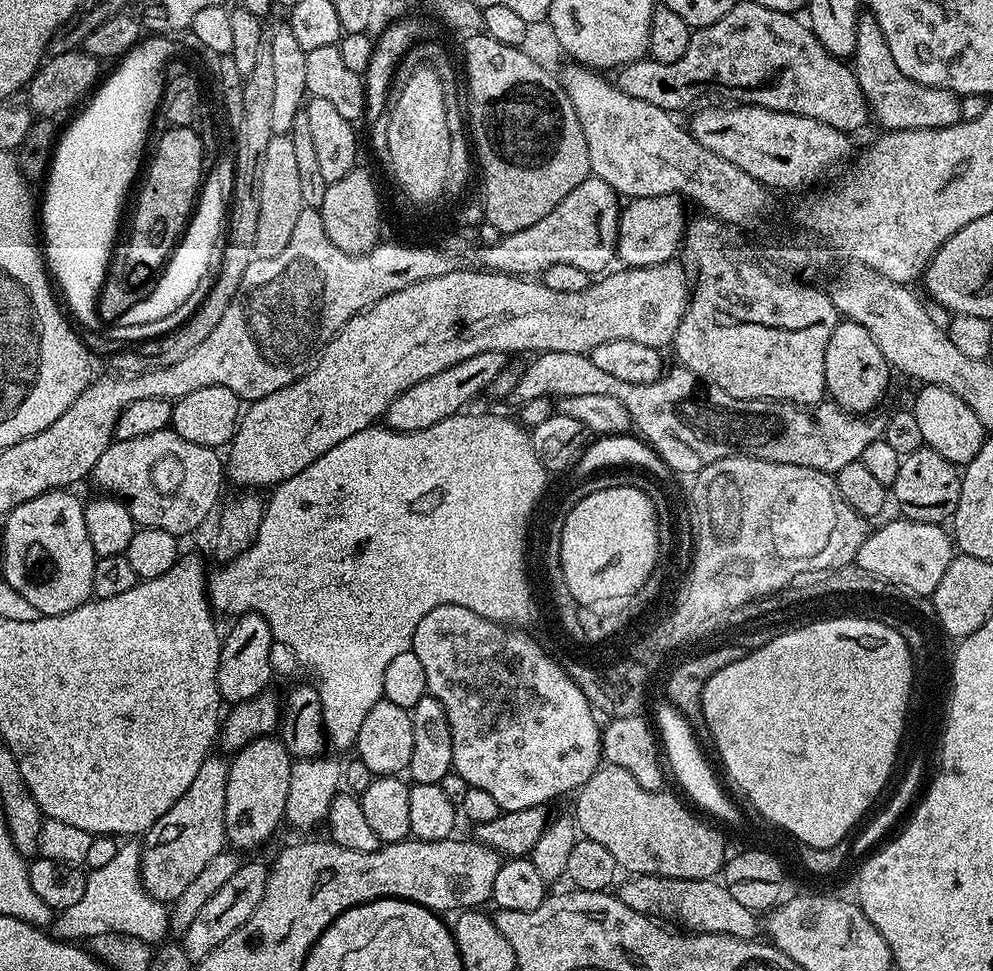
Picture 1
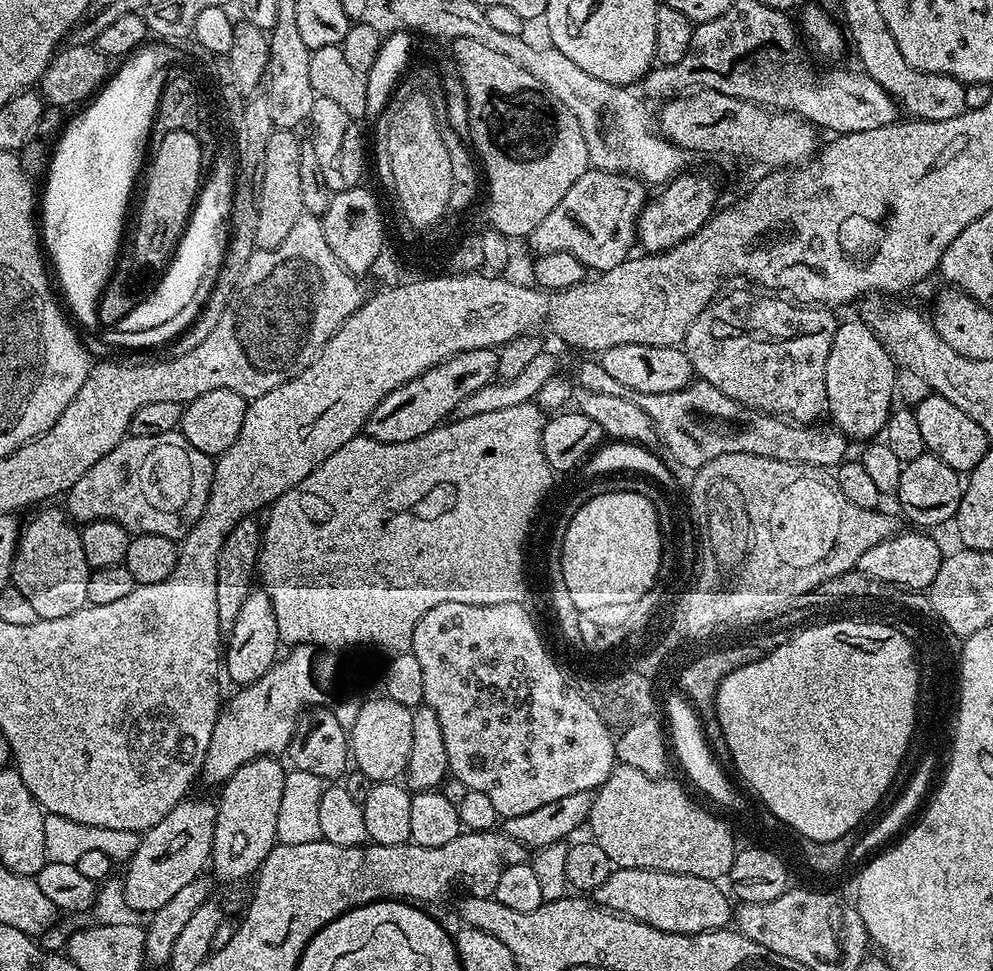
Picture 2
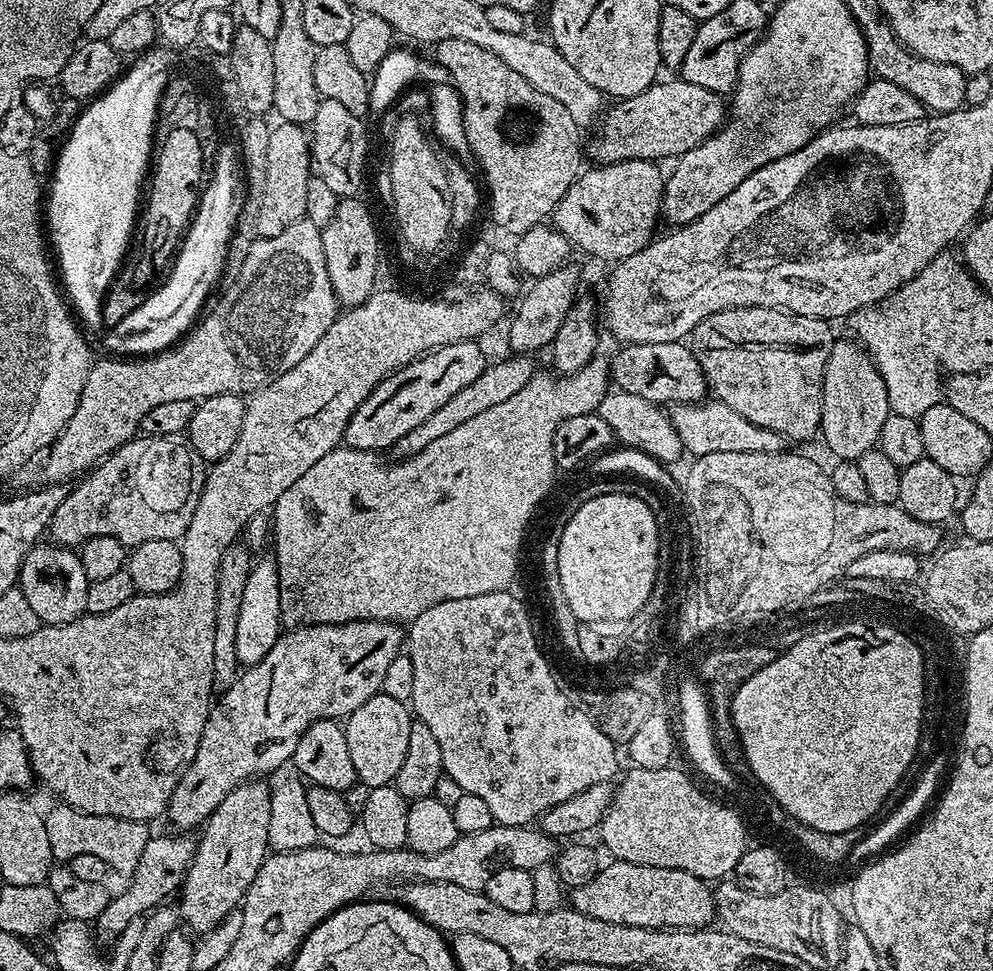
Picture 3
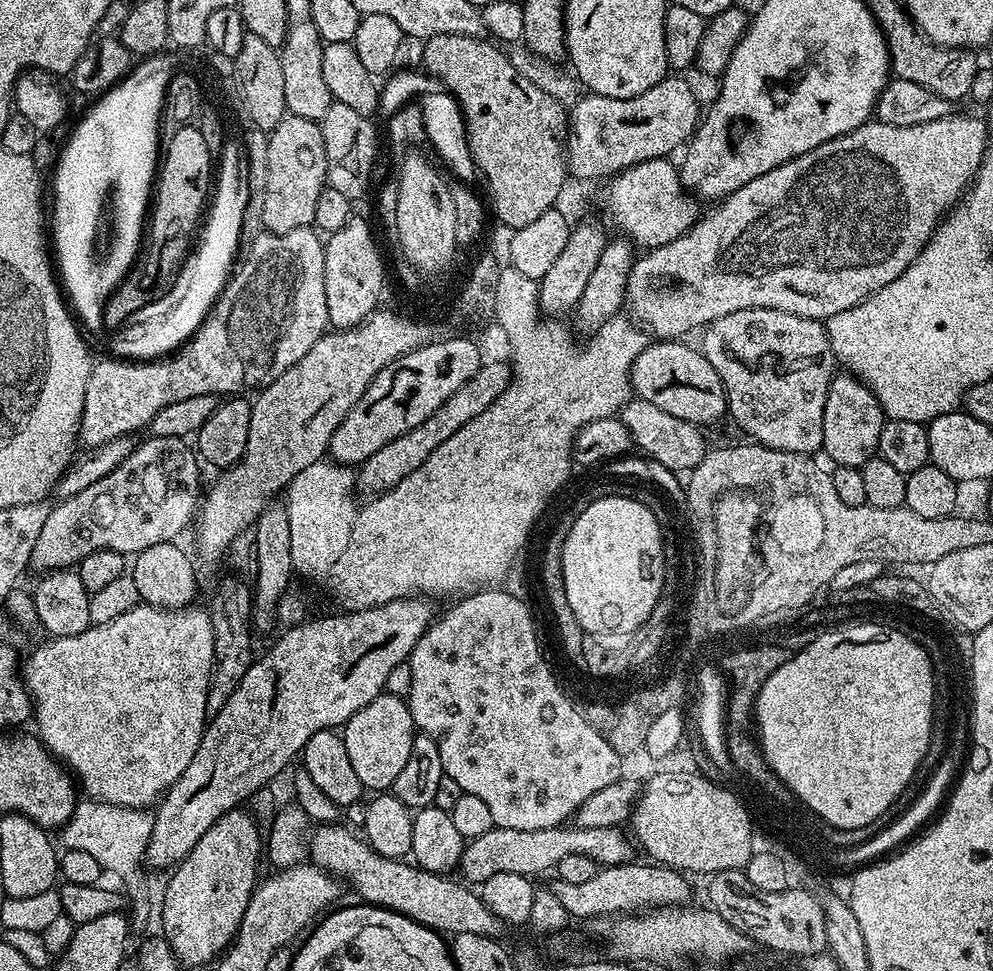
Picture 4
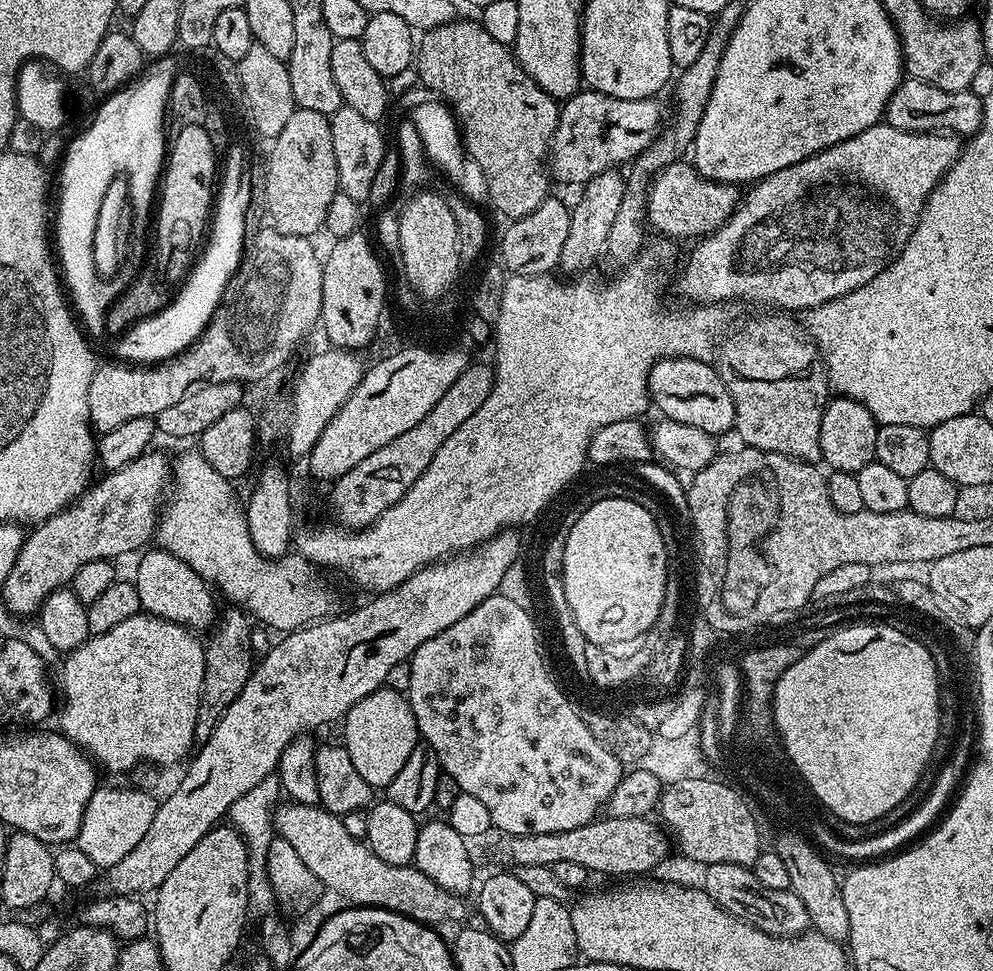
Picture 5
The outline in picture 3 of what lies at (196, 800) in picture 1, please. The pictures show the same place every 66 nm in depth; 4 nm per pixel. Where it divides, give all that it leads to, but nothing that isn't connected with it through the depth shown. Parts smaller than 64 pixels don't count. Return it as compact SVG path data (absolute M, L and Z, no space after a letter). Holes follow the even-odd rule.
M172 834L176 836L153 835L146 842L146 850L142 850L142 862L138 862L138 870L127 881L128 889L119 896L113 895L111 902L102 910L102 914L94 922L94 936L101 945L108 946L115 941L126 926L134 918L144 916L159 908L169 899L168 895L175 893L184 882L184 875L188 872L192 859L196 854L195 839L188 834Z

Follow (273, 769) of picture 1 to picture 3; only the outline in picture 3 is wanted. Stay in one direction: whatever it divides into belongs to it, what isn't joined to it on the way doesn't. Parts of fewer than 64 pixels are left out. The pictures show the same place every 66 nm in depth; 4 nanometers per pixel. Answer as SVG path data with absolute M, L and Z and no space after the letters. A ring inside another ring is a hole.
M260 778L239 784L218 802L218 810L204 821L196 854L178 889L181 902L178 911L185 929L212 932L232 911L233 915L241 907L246 890L250 890L254 874L258 874L268 859L272 788L264 784L267 783Z

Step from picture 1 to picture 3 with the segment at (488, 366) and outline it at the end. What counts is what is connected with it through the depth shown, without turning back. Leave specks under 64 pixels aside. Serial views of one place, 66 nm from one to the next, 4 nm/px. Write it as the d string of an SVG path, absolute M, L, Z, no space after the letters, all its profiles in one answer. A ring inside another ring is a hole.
M459 340L446 345L444 348L437 348L422 355L404 368L390 373L360 403L358 410L354 410L354 414L344 431L343 443L354 450L377 454L391 449L392 445L398 442L398 438L402 438L404 434L410 434L410 430L414 430L416 426L422 426L422 422L426 422L426 418L430 418L436 410L446 406L446 402L450 402L450 398L454 398L454 394L458 394L458 390L470 386L470 382L474 382L476 378L484 373L484 369L488 367L490 360L489 357L484 357L484 352L478 345L479 343L476 340Z

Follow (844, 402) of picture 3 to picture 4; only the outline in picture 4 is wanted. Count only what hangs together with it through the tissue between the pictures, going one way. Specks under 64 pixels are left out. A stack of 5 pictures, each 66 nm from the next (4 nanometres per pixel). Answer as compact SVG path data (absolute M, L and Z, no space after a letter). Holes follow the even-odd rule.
M833 375L832 385L826 394L826 410L822 414L822 452L833 460L833 465L861 469L866 461L877 455L878 438L886 417L876 395L859 378L843 375Z

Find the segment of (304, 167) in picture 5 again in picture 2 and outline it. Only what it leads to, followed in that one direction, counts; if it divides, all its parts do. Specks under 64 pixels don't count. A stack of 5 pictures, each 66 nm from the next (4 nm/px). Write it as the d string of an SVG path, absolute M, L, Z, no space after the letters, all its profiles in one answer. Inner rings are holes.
M278 130L270 134L270 142L266 146L266 170L262 173L262 194L258 198L258 238L257 248L277 248L286 242L286 234L301 223L305 215L302 206L302 162L300 161L300 140L292 130Z

